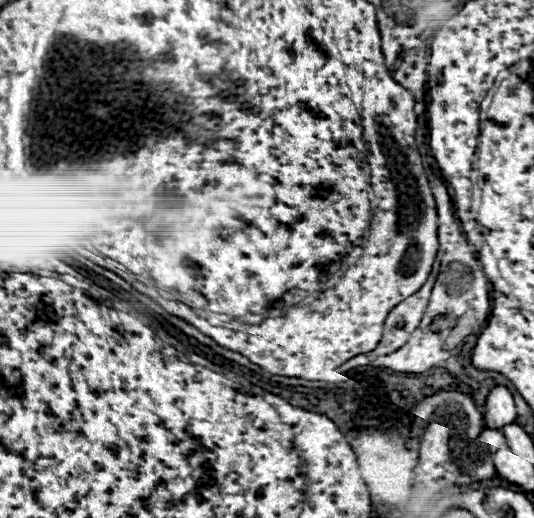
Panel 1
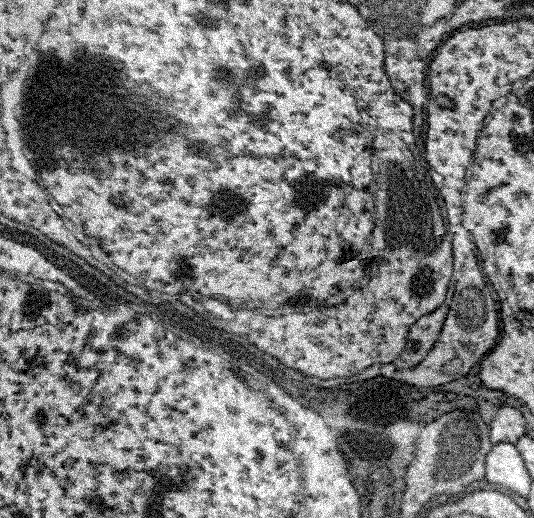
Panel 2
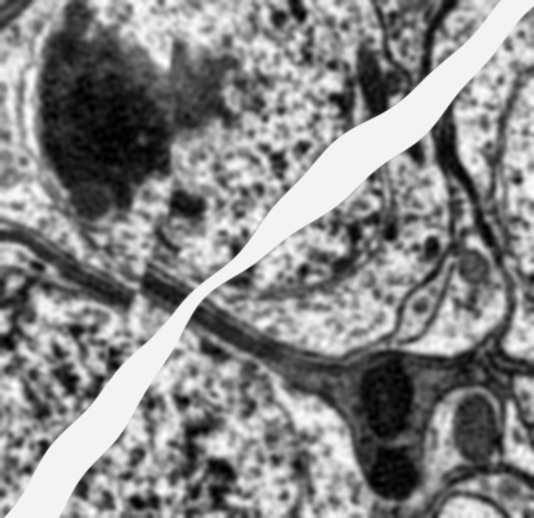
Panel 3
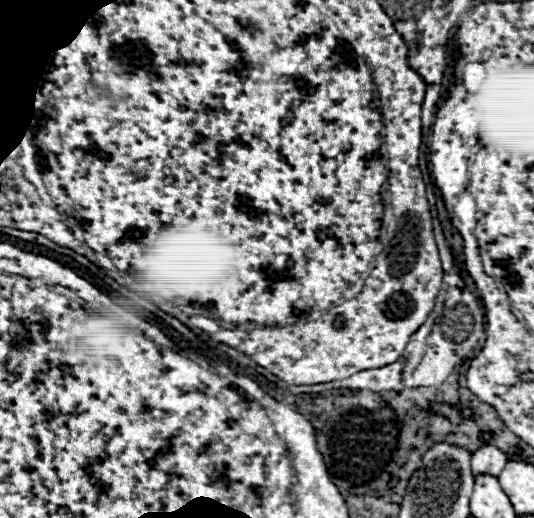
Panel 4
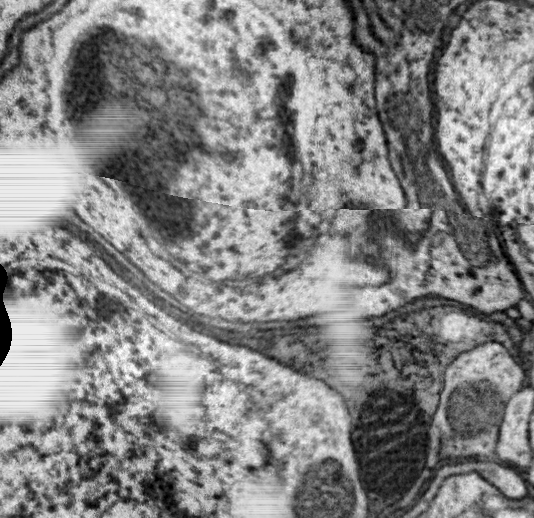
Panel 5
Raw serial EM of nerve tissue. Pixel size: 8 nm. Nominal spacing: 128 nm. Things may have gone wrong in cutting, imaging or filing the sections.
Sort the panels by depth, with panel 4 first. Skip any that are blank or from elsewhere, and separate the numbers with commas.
4, 2, 1, 3, 5

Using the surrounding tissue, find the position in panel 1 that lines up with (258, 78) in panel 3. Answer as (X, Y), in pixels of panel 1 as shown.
(263, 100)

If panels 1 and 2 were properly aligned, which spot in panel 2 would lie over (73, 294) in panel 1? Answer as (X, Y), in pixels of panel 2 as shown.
(59, 299)

